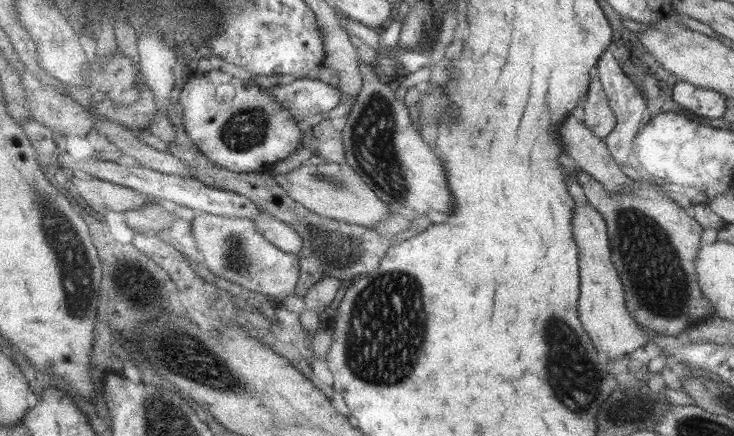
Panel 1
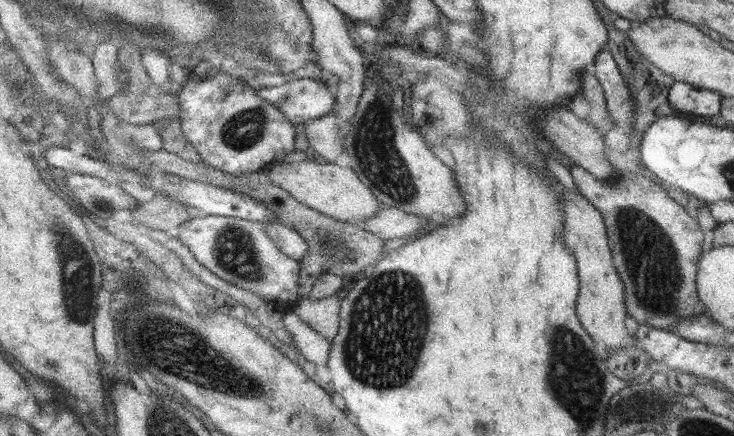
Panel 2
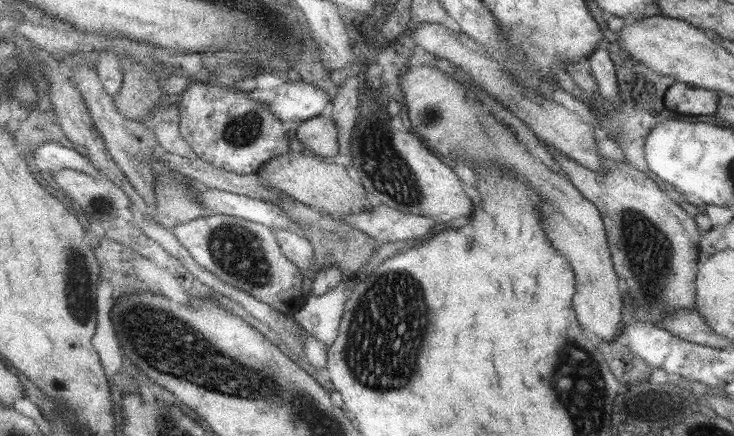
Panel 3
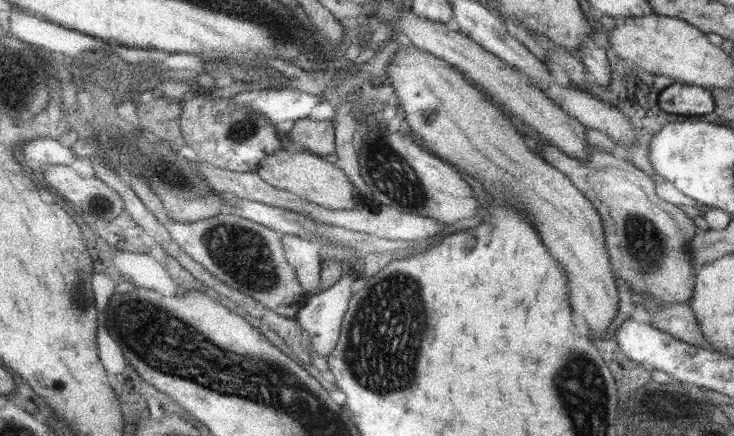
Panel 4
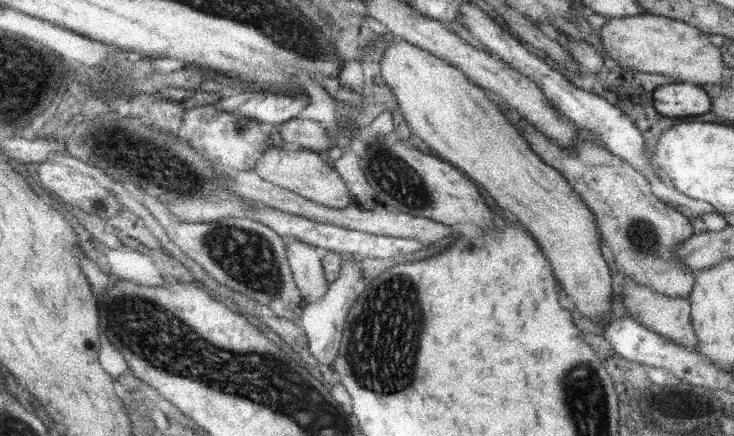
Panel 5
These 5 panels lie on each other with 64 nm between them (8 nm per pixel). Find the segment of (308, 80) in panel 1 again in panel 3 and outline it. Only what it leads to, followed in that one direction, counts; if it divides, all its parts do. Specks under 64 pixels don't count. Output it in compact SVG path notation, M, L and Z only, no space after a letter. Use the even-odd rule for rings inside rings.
M270 72L259 73L261 90L258 90L256 77L257 87L247 92L247 97L265 104L265 107L285 124L298 124L318 117L319 112L331 100L329 94L311 82L300 81L300 85L289 86L286 84L287 79L287 74L277 76Z

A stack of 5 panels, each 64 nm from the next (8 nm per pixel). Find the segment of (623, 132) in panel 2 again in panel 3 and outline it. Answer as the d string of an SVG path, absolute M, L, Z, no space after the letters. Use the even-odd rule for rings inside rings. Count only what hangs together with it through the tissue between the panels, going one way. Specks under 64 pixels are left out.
M598 44L589 54L587 61L599 86L598 90L609 100L609 109L614 110L620 100L617 73L610 53L604 50L604 44Z

